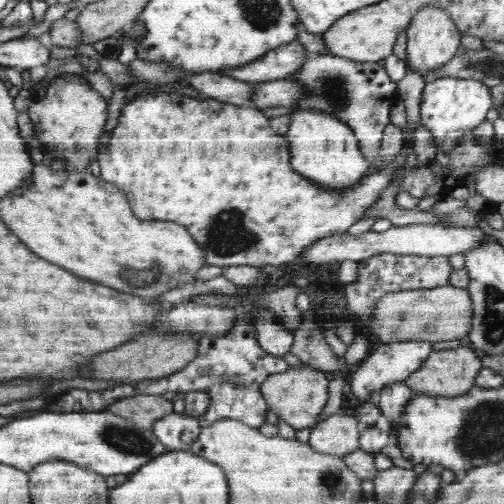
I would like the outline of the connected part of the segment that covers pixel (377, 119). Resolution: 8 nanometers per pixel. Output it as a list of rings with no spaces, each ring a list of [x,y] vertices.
[[[308,54],[300,70],[288,79],[304,89],[304,98],[294,104],[292,112],[314,109],[328,113],[346,123],[356,135],[362,154],[378,152],[382,130],[390,123],[390,108],[398,100],[398,88],[392,82],[382,62],[356,62],[332,54]]]

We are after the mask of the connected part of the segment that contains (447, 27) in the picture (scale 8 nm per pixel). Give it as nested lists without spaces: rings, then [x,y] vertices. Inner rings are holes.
[[[434,3],[426,4],[412,16],[412,22],[408,24],[406,45],[408,68],[412,68],[423,79],[428,79],[430,70],[442,68],[456,56],[461,47],[460,38],[462,35],[447,10],[435,6]]]

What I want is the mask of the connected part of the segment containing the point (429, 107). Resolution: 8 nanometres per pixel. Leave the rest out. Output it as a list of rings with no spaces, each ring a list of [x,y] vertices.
[[[437,78],[423,88],[421,97],[421,124],[436,141],[436,150],[452,150],[460,140],[478,124],[486,120],[487,112],[493,107],[489,86],[466,78]]]

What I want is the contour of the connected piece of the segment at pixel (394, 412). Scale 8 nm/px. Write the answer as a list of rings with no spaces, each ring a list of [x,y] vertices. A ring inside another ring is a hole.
[[[394,382],[394,384],[381,390],[376,404],[388,420],[390,425],[389,434],[393,434],[393,427],[396,426],[397,419],[400,418],[413,396],[413,390],[408,388],[405,382]]]

